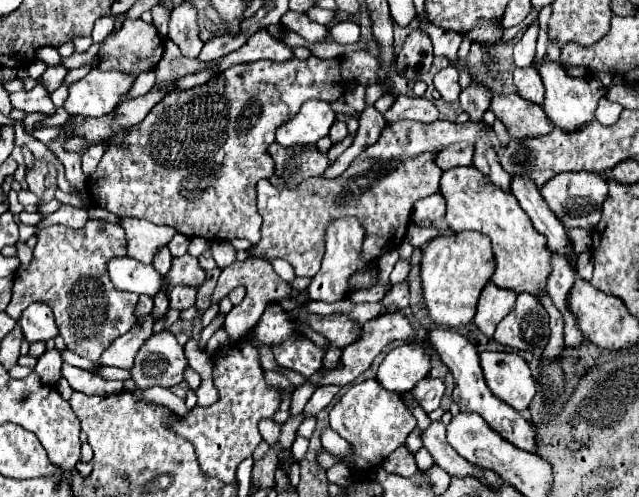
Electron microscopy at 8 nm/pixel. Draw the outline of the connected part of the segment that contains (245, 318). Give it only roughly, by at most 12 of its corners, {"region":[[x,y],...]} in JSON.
{"region":[[250,257],[222,269],[212,301],[238,285],[246,297],[224,322],[235,343],[258,323],[270,301],[292,287],[268,261]]}

